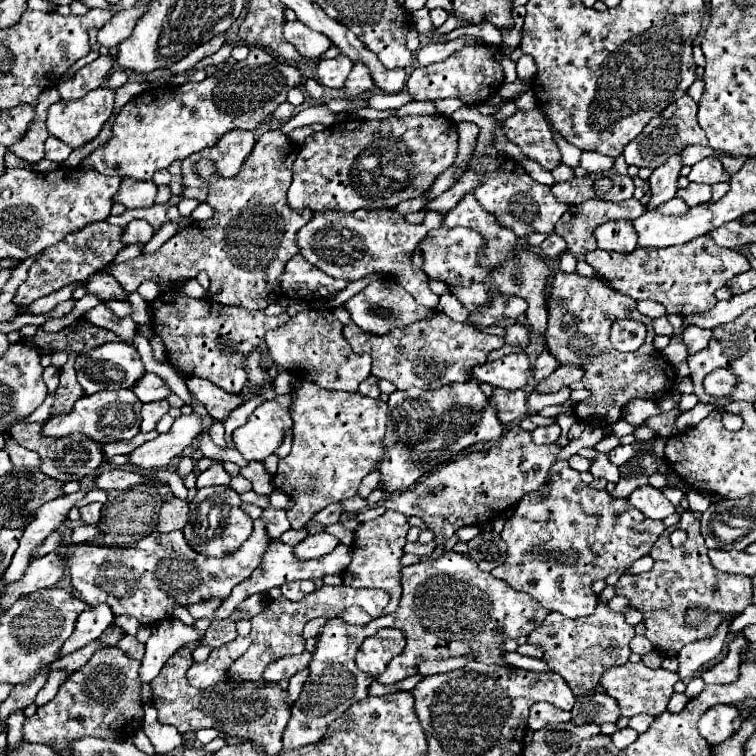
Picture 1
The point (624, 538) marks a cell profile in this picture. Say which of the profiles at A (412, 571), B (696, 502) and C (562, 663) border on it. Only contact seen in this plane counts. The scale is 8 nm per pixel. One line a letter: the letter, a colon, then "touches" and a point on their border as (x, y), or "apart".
A: touches (520, 590)
B: apart
C: touches (578, 617)

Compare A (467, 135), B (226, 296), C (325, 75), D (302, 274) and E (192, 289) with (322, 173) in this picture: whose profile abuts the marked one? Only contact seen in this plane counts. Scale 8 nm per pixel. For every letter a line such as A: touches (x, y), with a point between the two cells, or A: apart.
A: touches (457, 143)
B: touches (287, 190)
C: apart
D: apart
E: apart

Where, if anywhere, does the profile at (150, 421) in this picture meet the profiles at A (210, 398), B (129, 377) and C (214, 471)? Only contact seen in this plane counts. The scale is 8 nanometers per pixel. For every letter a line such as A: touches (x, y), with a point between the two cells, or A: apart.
A: apart
B: apart
C: apart

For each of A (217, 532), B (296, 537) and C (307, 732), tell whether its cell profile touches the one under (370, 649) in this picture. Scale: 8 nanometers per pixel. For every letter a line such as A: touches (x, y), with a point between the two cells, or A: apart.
A: apart
B: apart
C: touches (356, 655)

